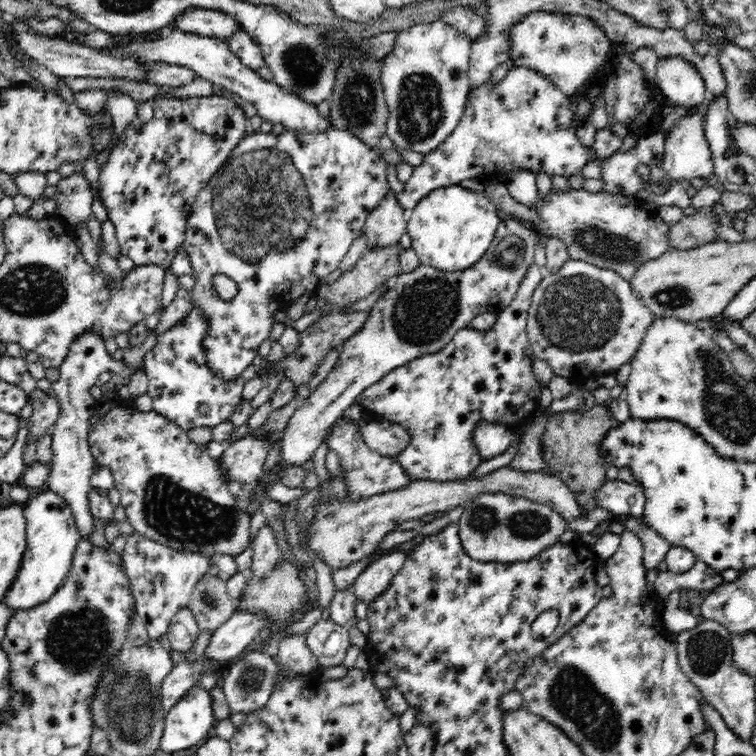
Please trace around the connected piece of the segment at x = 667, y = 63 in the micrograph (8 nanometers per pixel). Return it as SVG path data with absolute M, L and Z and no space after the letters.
M682 58L659 59L654 85L661 90L666 104L674 107L694 108L708 100L700 71Z

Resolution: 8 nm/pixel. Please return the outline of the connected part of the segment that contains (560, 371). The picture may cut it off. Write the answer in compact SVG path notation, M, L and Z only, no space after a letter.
M568 259L554 274L544 277L535 288L528 309L527 337L533 356L545 360L556 375L566 378L580 375L586 379L616 372L620 366L631 362L654 319L655 315L634 294L629 281L619 274L594 266L584 259Z

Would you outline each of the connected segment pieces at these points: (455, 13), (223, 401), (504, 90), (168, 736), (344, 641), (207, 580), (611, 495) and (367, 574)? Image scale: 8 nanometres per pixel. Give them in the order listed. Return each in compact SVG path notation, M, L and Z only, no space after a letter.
M462 6L446 8L440 19L441 22L455 27L460 34L468 36L473 42L488 30L488 20L484 16L476 15L471 9Z
M193 305L181 323L157 336L153 348L143 357L143 371L147 374L147 394L153 400L153 409L188 431L198 426L216 426L228 421L236 406L242 402L246 382L256 378L258 368L252 363L235 380L226 381L210 370L204 353L204 338L208 319L198 305Z
M514 66L508 74L494 87L490 80L478 88L470 90L464 115L452 134L436 146L432 152L424 154L420 165L413 168L410 178L404 183L404 190L396 193L403 210L406 210L406 220L410 218L413 208L432 190L450 185L458 185L462 180L478 178L483 184L498 183L508 184L509 174L518 169L530 169L536 174L538 171L552 176L570 177L581 172L582 168L596 158L595 149L588 149L582 145L576 137L576 128L580 119L573 112L570 101L562 91L553 83L540 74L526 66Z
M199 686L192 687L167 712L160 748L175 754L178 750L204 744L214 720L210 691Z
M320 619L306 634L306 645L320 664L320 669L340 666L344 662L346 650L351 646L348 629L332 622L332 619Z
M209 573L196 582L194 592L190 596L187 606L193 612L201 632L213 633L216 628L220 628L236 611L235 600L228 594L226 584L226 581L222 581L219 577L211 576Z
M616 479L607 481L596 491L596 503L598 508L608 510L613 516L642 518L646 497L640 484L628 484Z
M394 548L374 558L354 582L354 594L358 600L370 606L374 598L387 590L406 562L407 554Z

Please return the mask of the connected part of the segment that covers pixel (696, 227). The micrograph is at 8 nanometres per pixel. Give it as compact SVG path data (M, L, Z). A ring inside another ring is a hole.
M704 208L700 213L683 216L682 220L671 224L668 231L668 247L690 250L712 242L720 242L714 233L721 225L718 223L719 215L714 216L714 213L709 211L709 208Z

